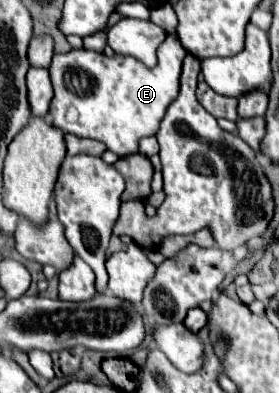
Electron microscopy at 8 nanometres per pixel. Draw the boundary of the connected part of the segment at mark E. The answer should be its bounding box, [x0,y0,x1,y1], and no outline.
[48,35,186,157]

